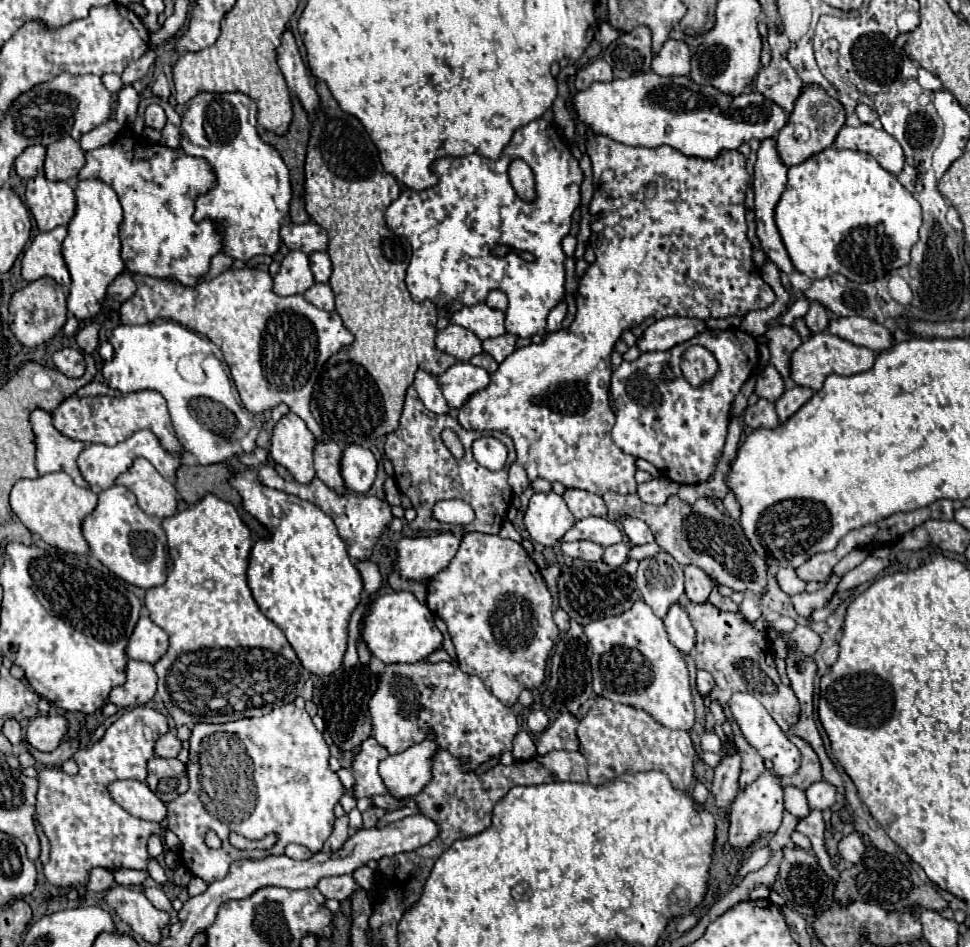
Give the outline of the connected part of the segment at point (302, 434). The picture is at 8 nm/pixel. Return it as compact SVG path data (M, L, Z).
M289 412L275 422L269 452L277 464L285 466L293 474L297 482L309 484L309 480L315 476L313 440L315 436L307 430L305 422Z

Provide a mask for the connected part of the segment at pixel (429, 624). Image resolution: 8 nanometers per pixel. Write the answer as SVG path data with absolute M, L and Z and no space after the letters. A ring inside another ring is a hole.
M391 592L377 596L363 620L361 638L367 644L371 656L385 664L419 662L443 644L443 636L433 624L433 614L425 604L419 604L411 592Z

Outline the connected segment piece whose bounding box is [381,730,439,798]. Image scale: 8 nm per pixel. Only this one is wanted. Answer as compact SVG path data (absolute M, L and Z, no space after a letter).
M429 730L423 742L385 758L381 762L381 778L389 784L389 794L395 798L417 796L431 780L433 754L437 754L437 750L439 744L435 742L433 730Z

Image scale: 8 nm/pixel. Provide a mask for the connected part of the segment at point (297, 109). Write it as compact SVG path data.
M291 94L291 102L293 102L293 120L289 130L283 136L277 136L273 132L267 132L263 128L259 128L259 136L273 144L281 156L285 156L285 164L289 164L289 174L291 174L291 184L293 184L293 200L291 200L291 210L289 216L293 222L301 224L301 222L309 222L309 214L305 212L305 202L303 202L303 164L305 164L305 148L307 148L307 140L309 140L309 116L303 110L299 98L295 94Z

